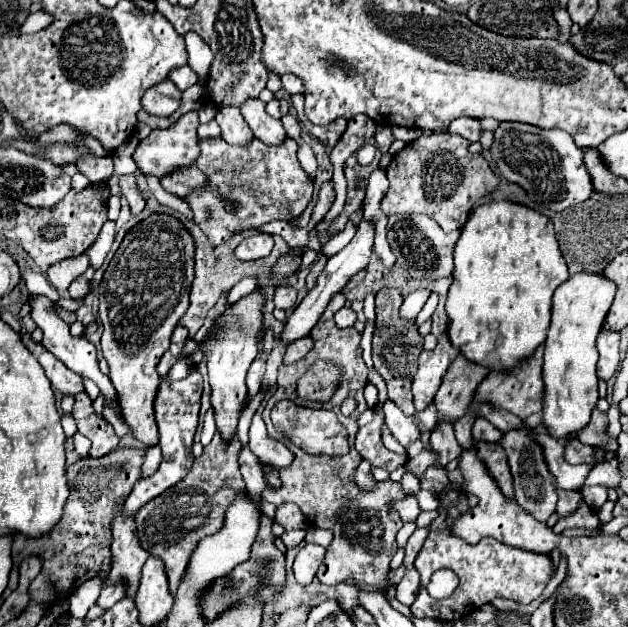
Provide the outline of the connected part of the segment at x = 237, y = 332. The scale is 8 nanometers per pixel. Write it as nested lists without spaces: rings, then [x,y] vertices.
[[[250,293],[248,297],[236,301],[218,321],[216,333],[210,337],[206,345],[198,345],[194,339],[187,339],[182,351],[182,355],[192,355],[196,349],[202,349],[206,359],[208,359],[208,377],[210,377],[210,403],[214,409],[214,421],[216,421],[216,431],[222,435],[226,443],[232,441],[238,425],[238,417],[244,409],[248,391],[246,391],[246,373],[250,363],[258,355],[258,343],[260,343],[260,331],[262,331],[262,309],[264,295],[262,293]]]

